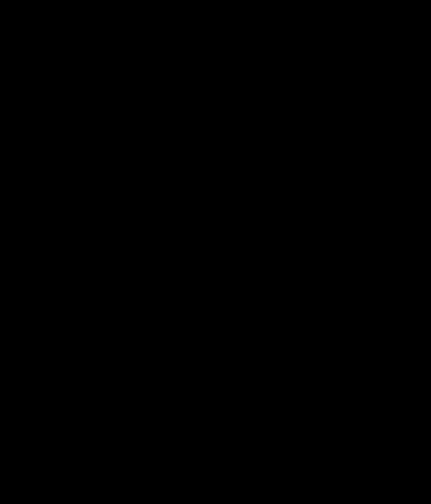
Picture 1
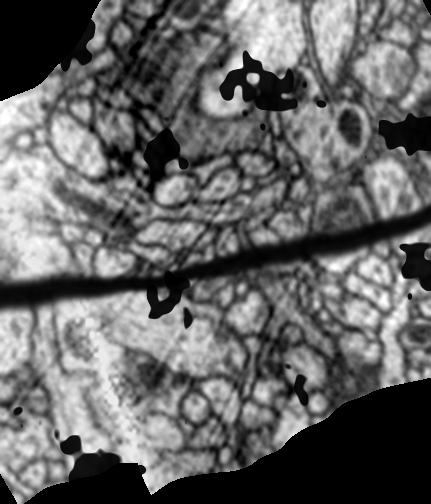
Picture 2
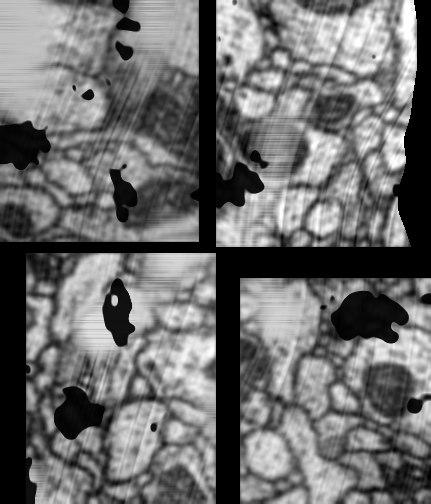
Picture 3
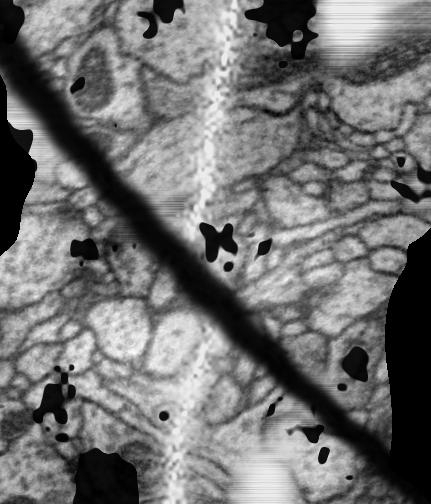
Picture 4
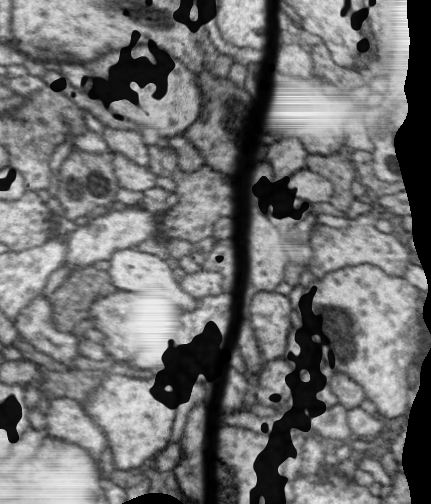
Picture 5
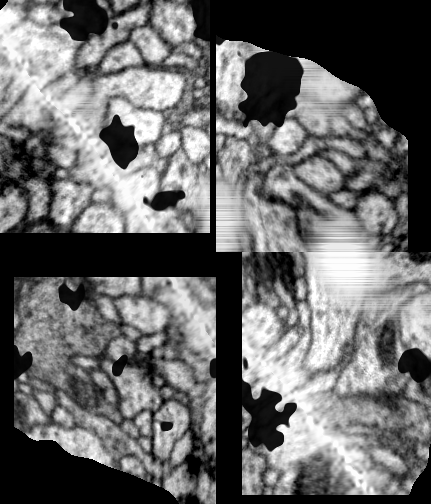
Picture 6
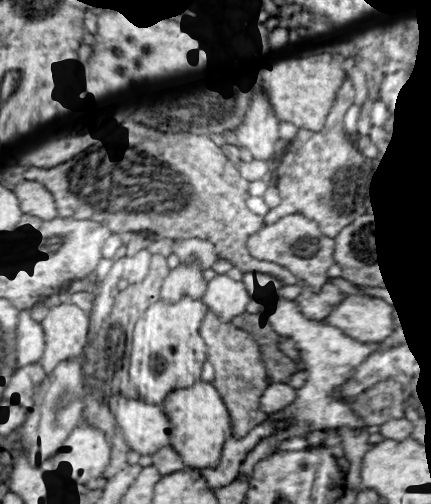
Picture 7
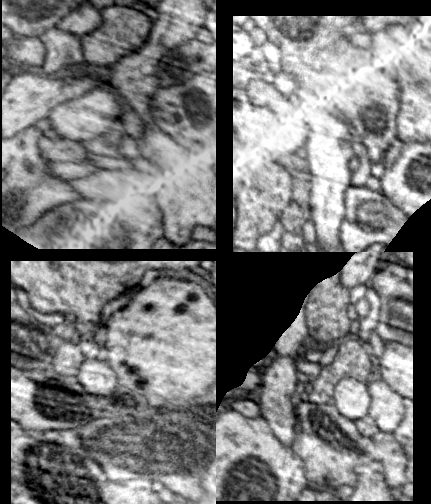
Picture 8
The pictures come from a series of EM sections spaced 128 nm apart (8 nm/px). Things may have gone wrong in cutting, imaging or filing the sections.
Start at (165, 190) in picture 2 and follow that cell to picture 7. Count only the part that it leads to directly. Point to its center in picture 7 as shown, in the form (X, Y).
(227, 298)

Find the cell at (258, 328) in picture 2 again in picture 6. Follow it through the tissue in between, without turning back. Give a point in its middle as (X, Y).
(233, 154)

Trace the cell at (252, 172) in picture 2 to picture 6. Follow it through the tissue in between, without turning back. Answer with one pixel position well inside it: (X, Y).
(69, 200)

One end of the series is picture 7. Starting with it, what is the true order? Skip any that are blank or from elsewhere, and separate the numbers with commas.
7, 8, 3, 5, 4, 6, 2

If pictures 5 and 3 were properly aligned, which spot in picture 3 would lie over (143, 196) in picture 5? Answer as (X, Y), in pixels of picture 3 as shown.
(87, 204)

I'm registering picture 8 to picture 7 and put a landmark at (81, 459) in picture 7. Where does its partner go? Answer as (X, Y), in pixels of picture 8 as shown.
(67, 124)

